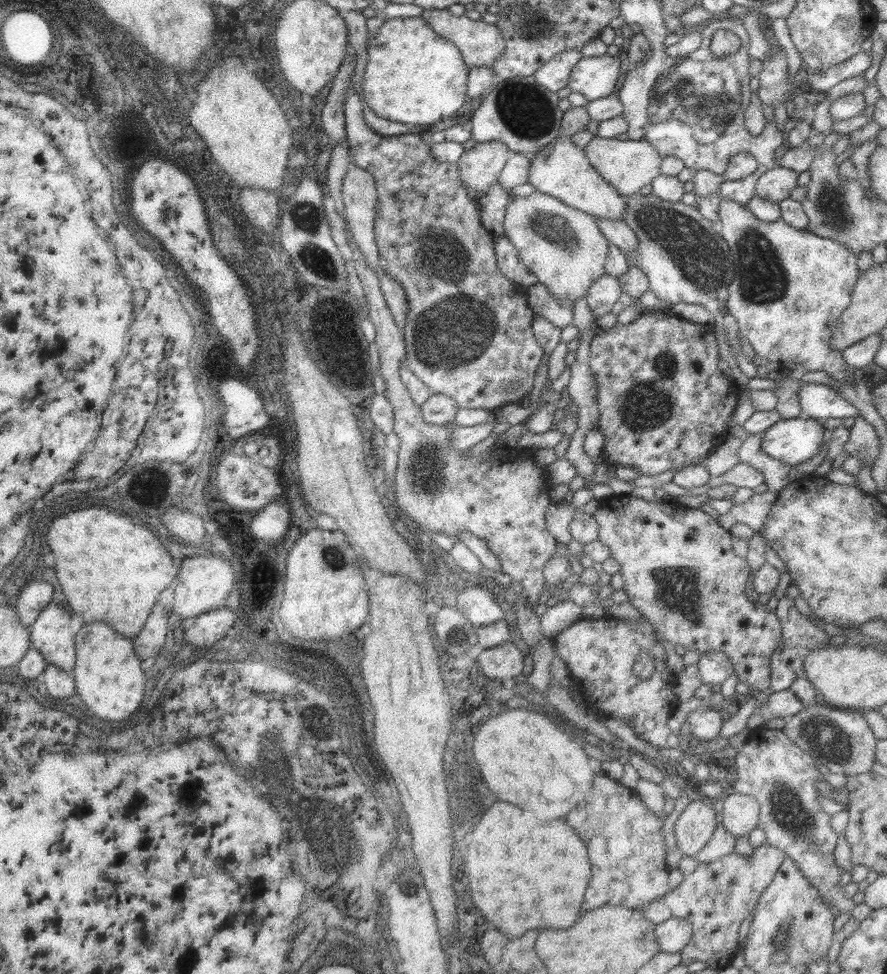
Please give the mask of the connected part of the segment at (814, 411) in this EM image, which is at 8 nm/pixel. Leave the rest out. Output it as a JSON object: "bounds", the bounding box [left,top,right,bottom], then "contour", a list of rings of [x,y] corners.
{"bounds":[799,383,857,422],"contour":[[[804,383],[799,391],[802,416],[825,422],[831,418],[856,418],[857,409],[833,388],[822,384]]]}

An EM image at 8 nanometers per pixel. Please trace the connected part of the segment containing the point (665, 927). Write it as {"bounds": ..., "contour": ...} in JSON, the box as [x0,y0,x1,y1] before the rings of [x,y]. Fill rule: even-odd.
{"bounds":[654,917,693,953],"contour":[[[670,917],[666,921],[655,925],[654,934],[660,951],[679,953],[692,938],[693,928],[690,921]]]}

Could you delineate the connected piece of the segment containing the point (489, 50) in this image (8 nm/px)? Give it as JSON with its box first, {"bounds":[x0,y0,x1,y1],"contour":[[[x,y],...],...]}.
{"bounds":[421,9,504,68],"contour":[[[448,9],[424,11],[421,17],[438,36],[449,40],[460,51],[462,58],[468,68],[488,67],[492,68],[492,63],[496,57],[504,54],[504,38],[502,32],[495,25],[487,24],[483,21],[470,20],[466,15],[452,16]]]}

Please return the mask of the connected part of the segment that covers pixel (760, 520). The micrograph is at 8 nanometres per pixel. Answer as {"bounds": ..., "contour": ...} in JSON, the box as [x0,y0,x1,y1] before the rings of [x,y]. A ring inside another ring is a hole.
{"bounds":[717,491,777,533],"contour":[[[767,491],[764,494],[753,494],[746,502],[734,505],[729,512],[721,514],[717,521],[728,531],[731,530],[733,524],[740,522],[758,533],[763,528],[776,498],[777,492]]]}

